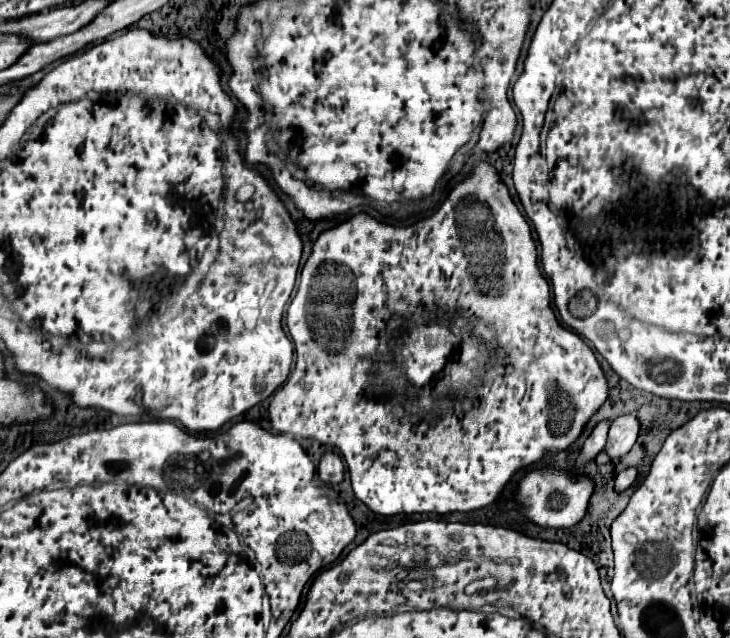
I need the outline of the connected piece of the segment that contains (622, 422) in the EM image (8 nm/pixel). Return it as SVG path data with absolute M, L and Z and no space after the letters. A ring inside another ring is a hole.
M634 414L618 416L610 426L608 442L606 442L604 452L610 458L622 458L634 446L636 438L638 438L638 432L640 432L640 422Z

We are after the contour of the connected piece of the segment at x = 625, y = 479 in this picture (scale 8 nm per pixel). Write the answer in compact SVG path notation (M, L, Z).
M626 468L626 470L622 470L620 474L618 474L618 478L616 478L616 492L624 492L626 488L630 488L632 484L634 484L634 480L636 480L636 476L638 476L638 470L636 468Z

